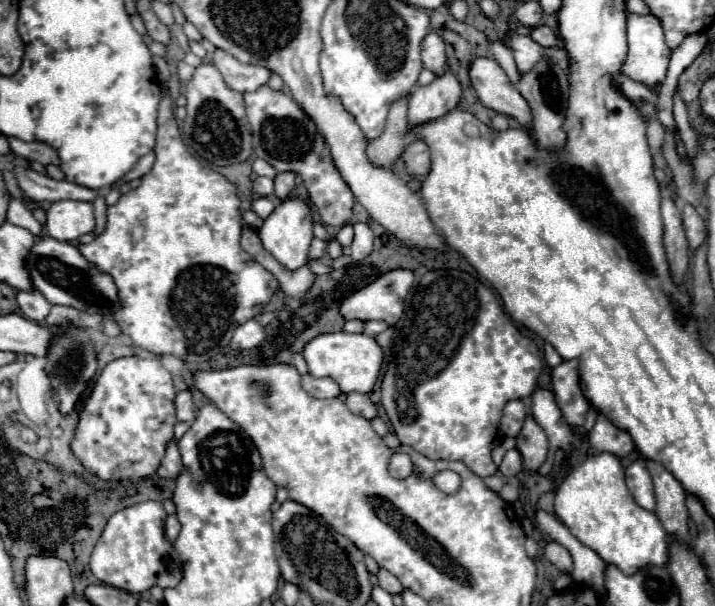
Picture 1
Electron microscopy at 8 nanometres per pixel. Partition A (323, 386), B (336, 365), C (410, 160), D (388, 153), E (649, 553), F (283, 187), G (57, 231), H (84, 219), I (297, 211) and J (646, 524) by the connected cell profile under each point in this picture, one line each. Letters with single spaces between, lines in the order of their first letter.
A
B
C
D
E J
F
G H
I

